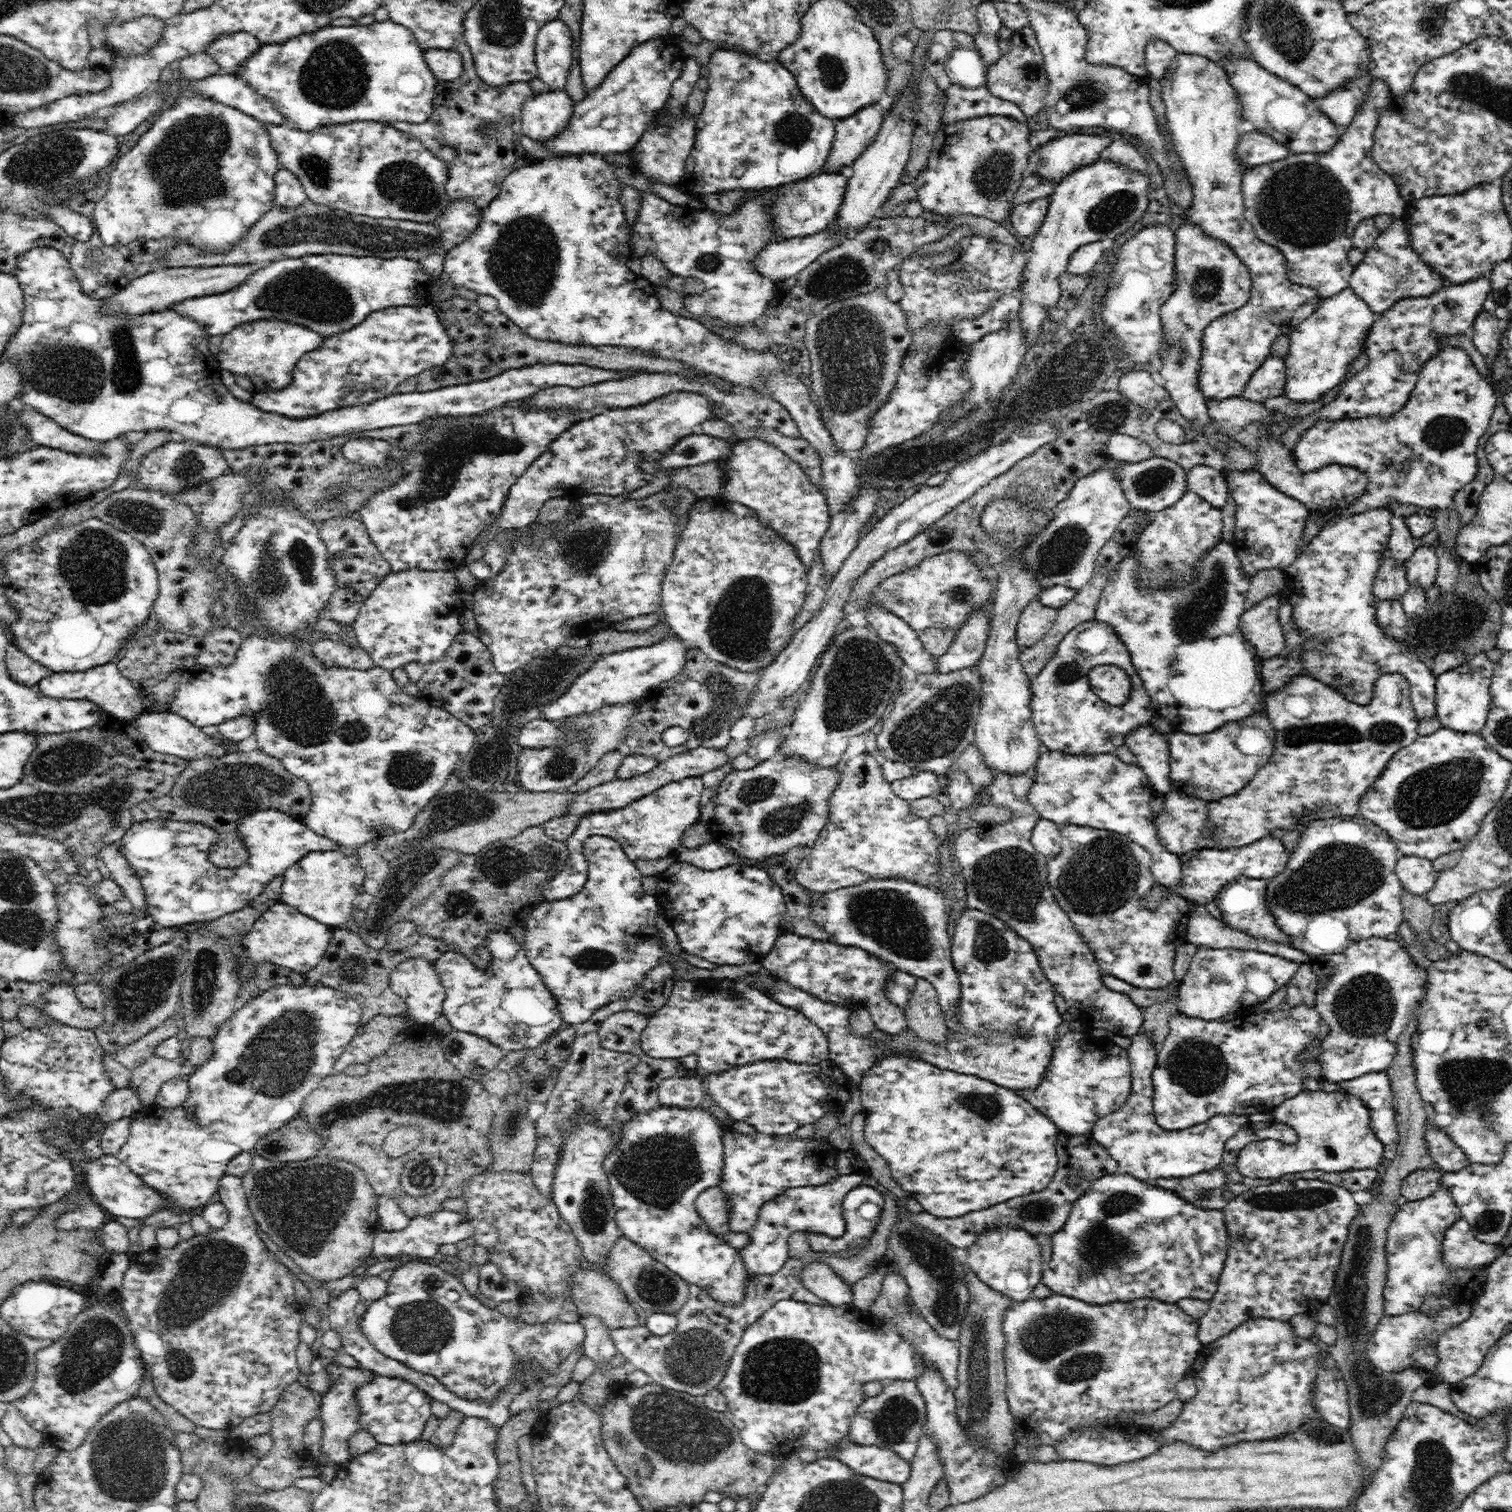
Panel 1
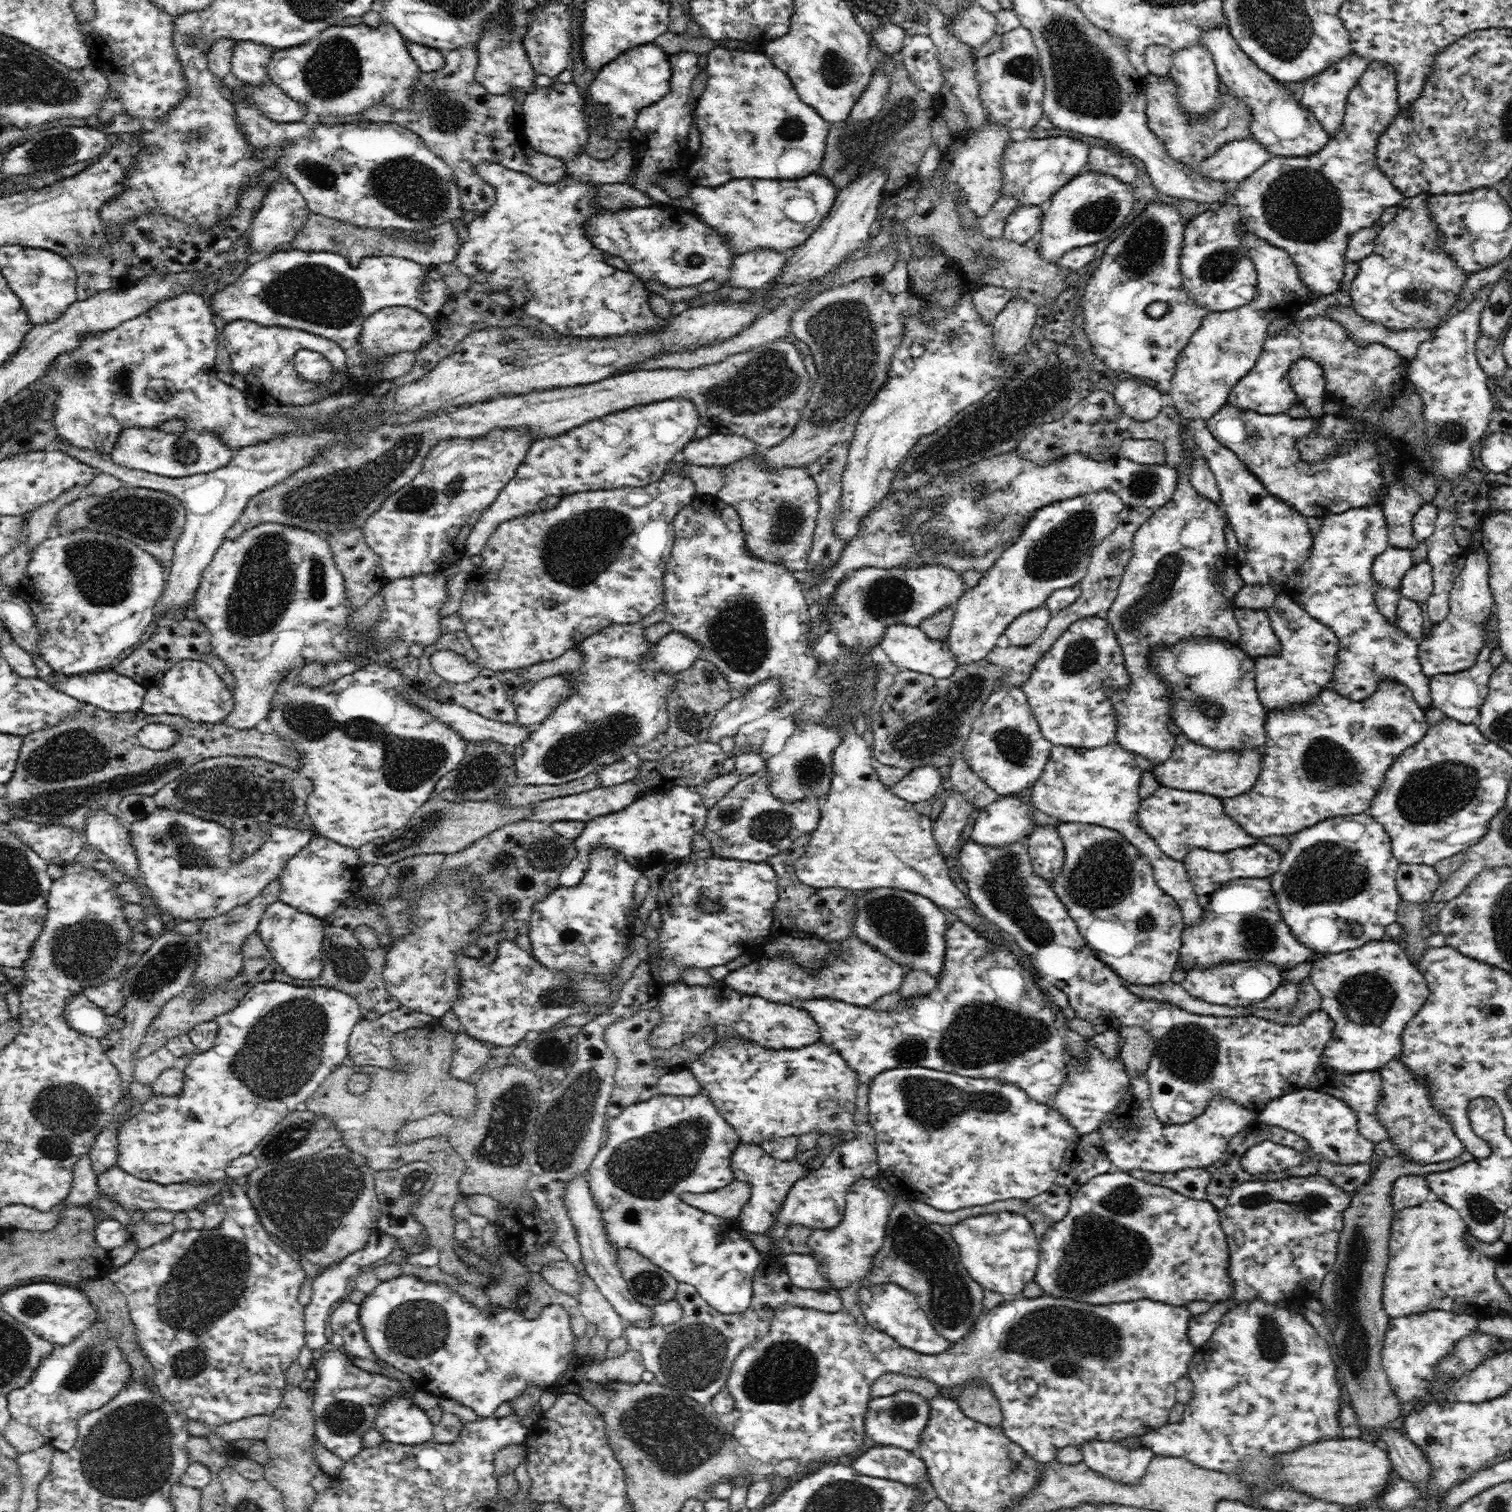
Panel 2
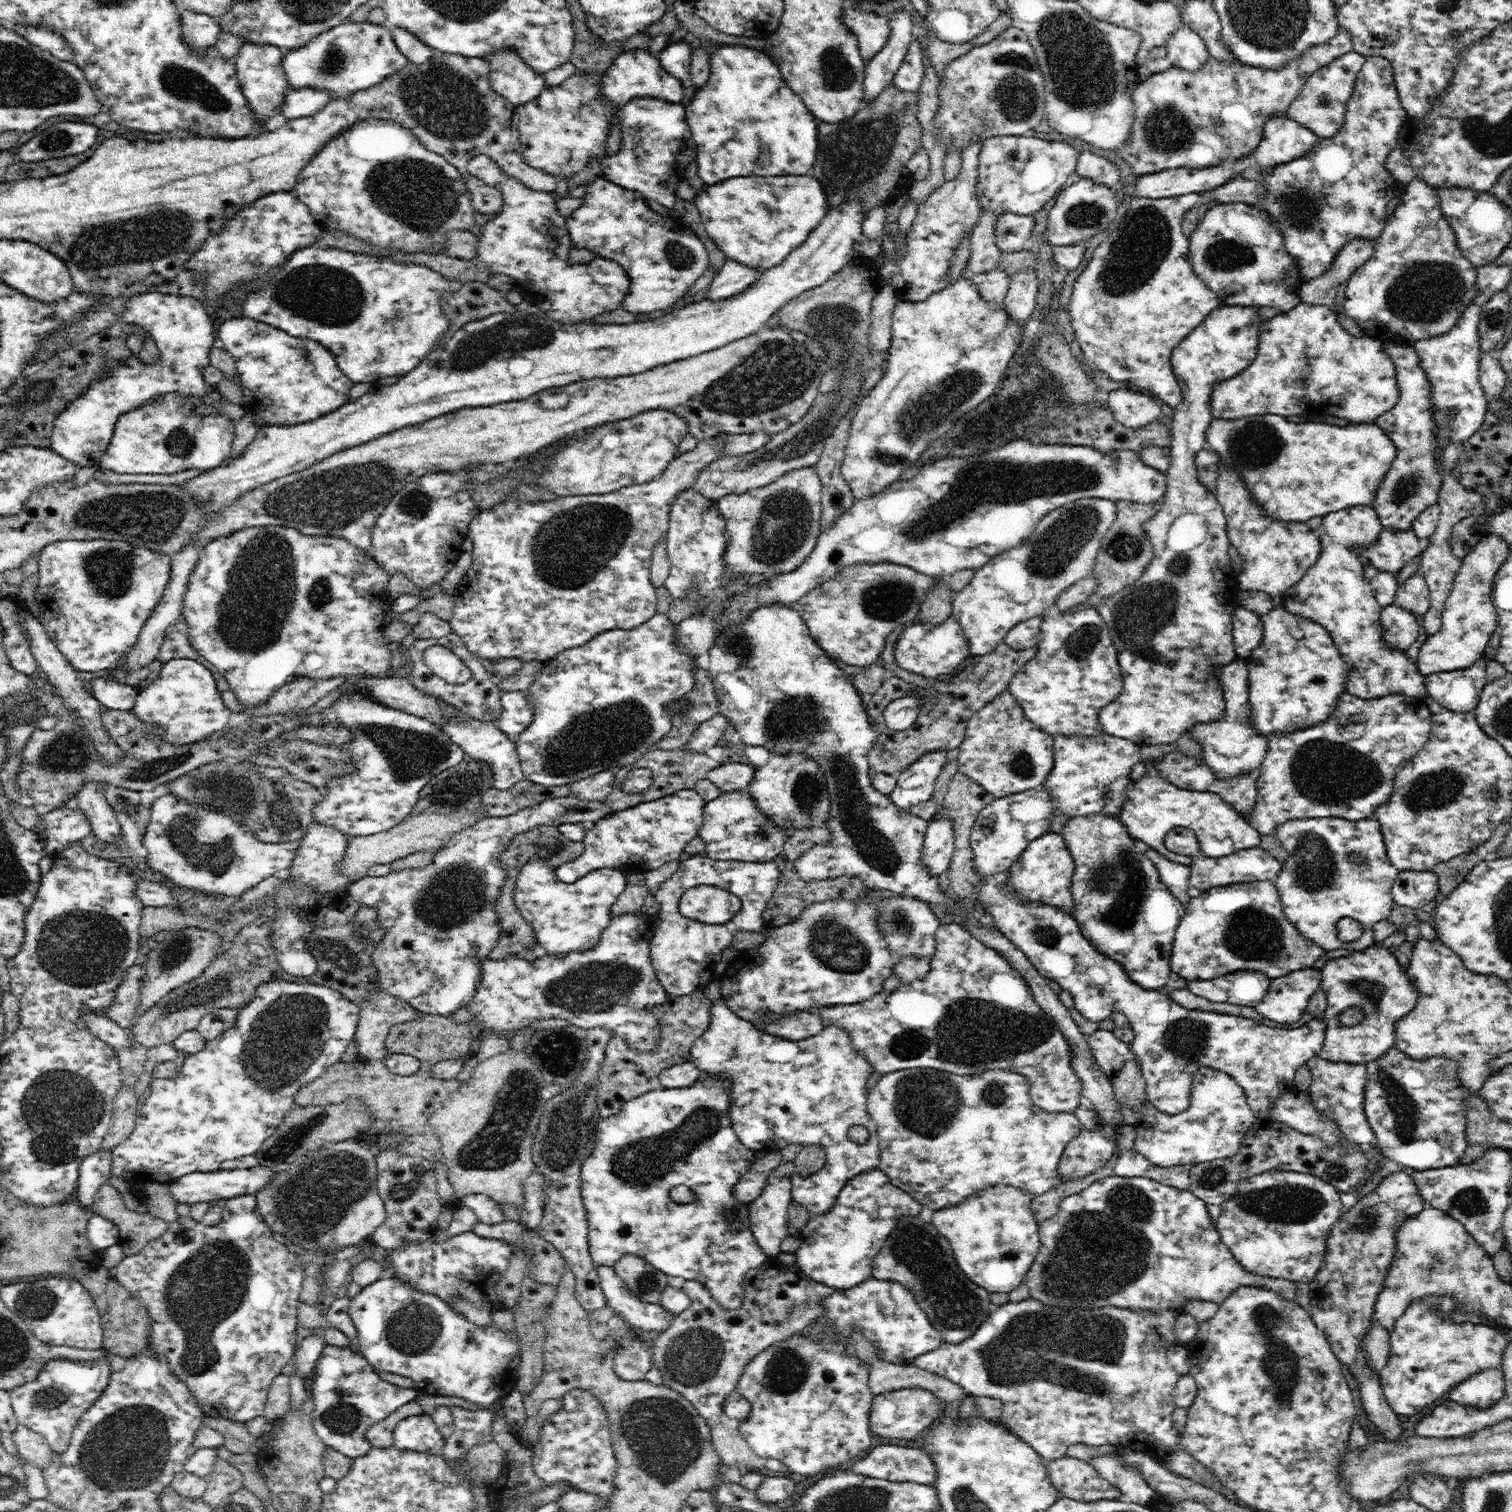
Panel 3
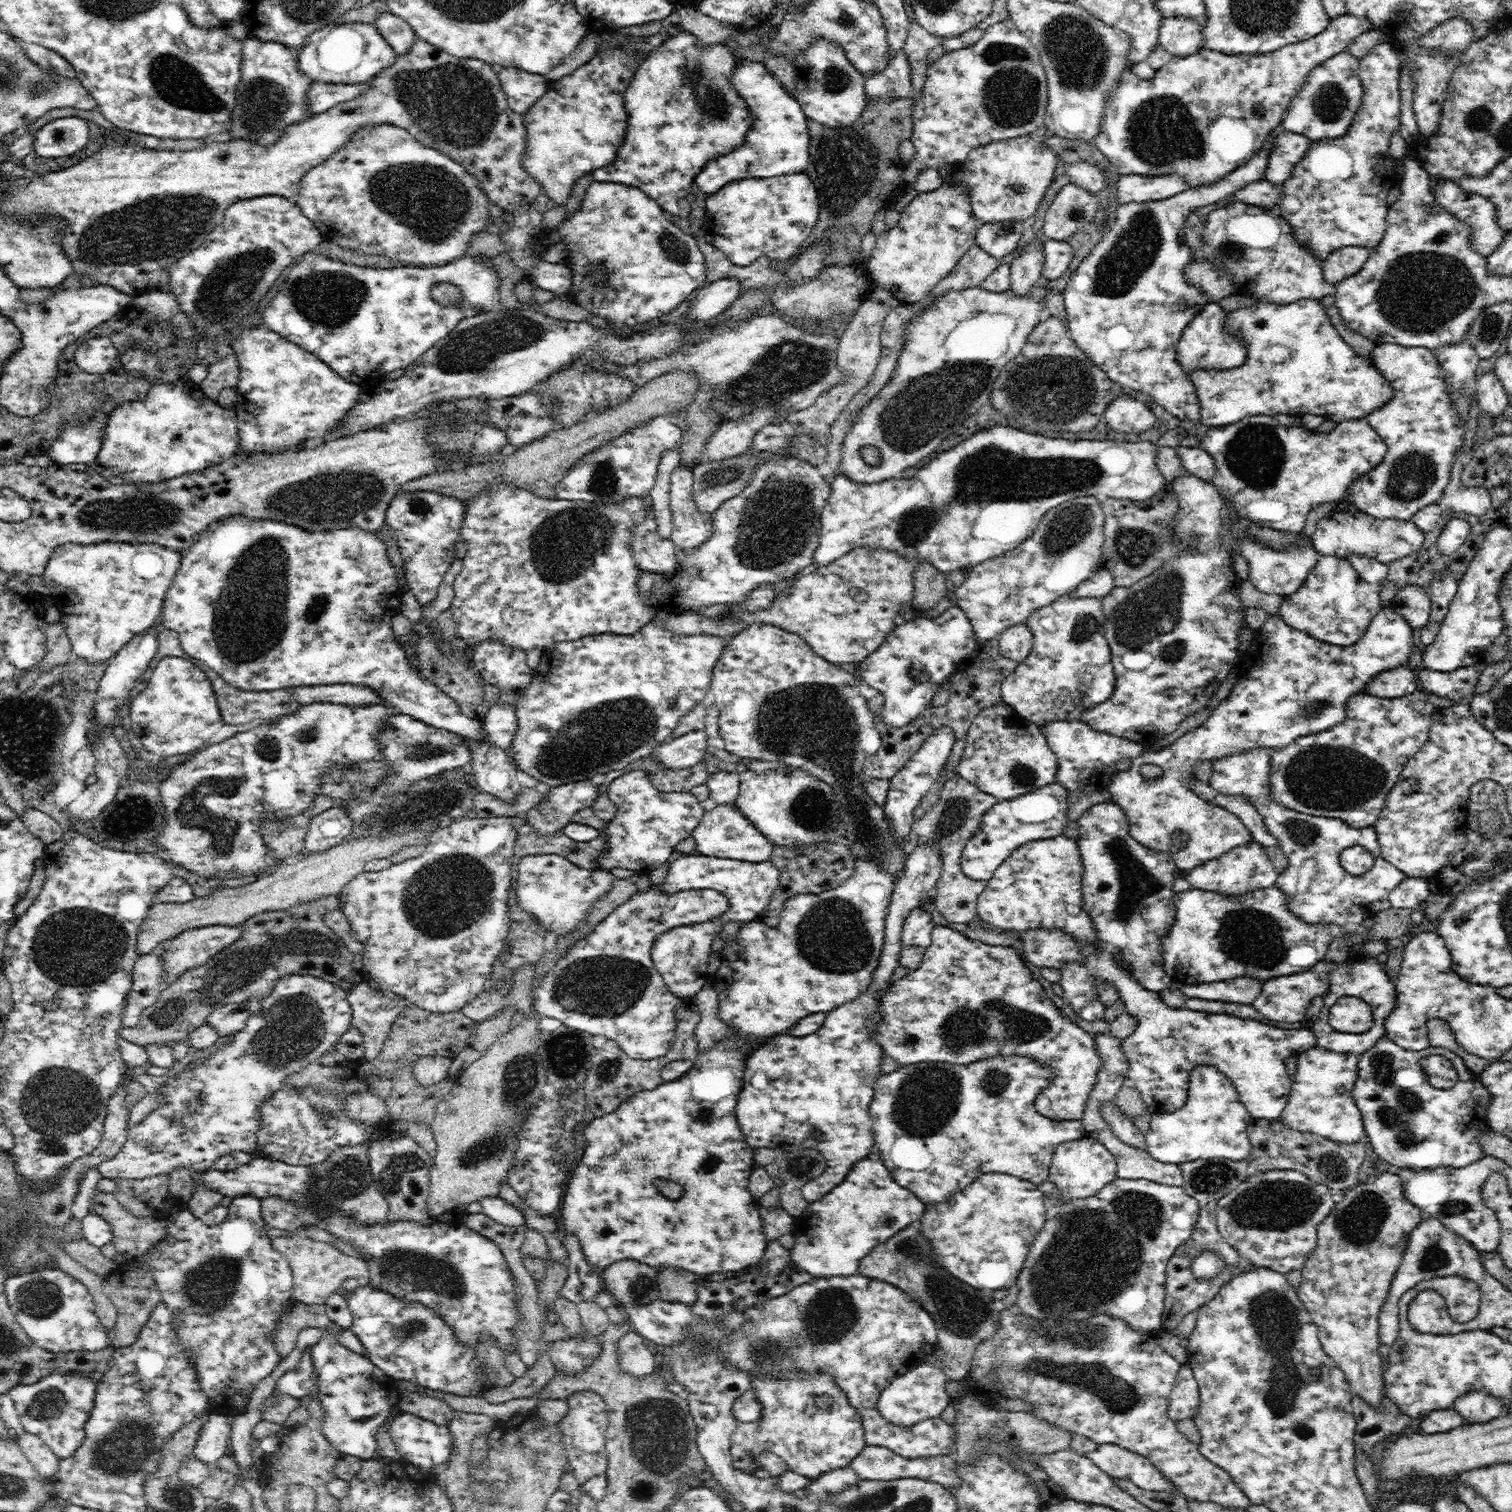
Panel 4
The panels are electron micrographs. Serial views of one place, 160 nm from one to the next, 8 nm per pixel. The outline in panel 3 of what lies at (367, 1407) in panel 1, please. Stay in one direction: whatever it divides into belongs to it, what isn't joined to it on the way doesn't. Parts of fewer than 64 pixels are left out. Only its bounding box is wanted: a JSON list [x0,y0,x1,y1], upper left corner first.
[393,1413,445,1454]

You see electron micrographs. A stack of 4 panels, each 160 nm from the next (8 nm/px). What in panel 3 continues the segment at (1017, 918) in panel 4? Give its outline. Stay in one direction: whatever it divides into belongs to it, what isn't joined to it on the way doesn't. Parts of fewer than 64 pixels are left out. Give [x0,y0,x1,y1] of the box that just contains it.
[1008,830,1076,916]

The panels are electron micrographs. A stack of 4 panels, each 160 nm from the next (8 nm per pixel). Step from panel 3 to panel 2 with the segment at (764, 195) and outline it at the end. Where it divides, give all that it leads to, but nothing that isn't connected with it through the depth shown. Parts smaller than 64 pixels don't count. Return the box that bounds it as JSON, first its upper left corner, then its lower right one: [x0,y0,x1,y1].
[689,174,838,254]

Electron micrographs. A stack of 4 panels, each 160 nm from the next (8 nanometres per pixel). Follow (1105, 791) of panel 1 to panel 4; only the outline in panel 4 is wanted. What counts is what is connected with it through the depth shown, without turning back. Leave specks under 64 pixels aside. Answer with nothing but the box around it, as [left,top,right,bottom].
[1038,720,1145,796]

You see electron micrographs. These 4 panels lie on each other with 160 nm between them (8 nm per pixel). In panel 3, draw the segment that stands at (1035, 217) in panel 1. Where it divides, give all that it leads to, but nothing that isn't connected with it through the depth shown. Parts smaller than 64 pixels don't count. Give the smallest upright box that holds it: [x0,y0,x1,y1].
[994,212,1034,252]

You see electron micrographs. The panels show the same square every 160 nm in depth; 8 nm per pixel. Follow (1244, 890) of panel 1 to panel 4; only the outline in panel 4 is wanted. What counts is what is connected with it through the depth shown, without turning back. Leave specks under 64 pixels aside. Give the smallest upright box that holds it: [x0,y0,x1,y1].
[1162,885,1342,982]

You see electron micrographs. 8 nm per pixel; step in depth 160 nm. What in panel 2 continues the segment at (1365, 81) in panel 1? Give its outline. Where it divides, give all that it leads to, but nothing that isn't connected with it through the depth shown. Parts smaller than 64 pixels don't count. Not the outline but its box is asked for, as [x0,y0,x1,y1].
[1299,53,1368,137]

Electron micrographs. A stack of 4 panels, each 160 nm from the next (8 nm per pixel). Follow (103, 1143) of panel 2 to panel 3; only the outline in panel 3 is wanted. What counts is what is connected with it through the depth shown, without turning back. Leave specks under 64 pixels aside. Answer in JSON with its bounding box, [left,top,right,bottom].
[75,1149,112,1208]

